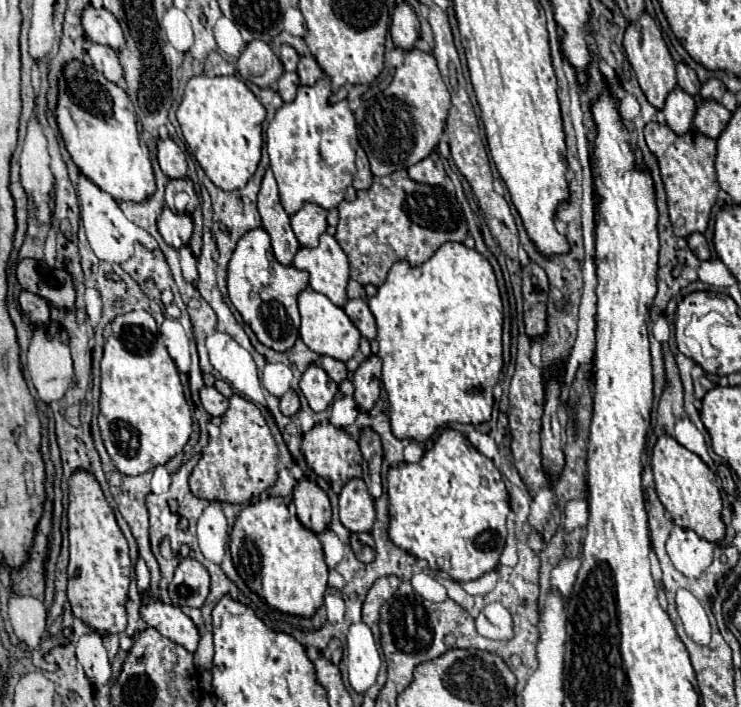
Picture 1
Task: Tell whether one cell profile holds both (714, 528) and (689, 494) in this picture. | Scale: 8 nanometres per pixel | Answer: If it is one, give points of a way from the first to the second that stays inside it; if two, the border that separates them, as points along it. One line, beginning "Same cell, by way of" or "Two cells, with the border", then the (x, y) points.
Same cell, by way of (703, 509)

